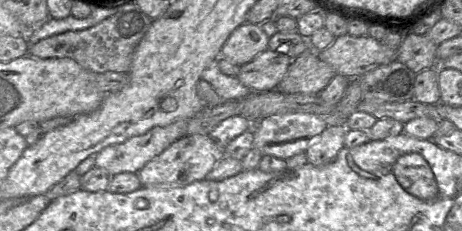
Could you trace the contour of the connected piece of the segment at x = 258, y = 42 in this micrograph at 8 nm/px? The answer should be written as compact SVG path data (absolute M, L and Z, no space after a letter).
M244 22L228 37L221 49L221 57L242 66L268 49L269 37L260 24Z

